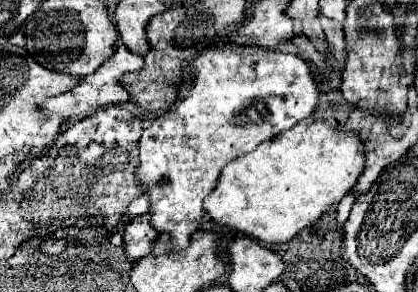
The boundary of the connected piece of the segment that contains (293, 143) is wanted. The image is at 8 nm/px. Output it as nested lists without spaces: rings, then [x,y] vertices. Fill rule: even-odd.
[[[325,120],[299,122],[297,126],[281,132],[277,138],[261,142],[253,152],[235,158],[221,170],[217,188],[205,200],[205,212],[221,226],[233,226],[241,234],[253,236],[267,244],[289,242],[301,230],[313,226],[323,214],[335,210],[335,206],[347,196],[357,178],[365,170],[365,142],[357,134],[349,134],[341,128],[331,128]]]

